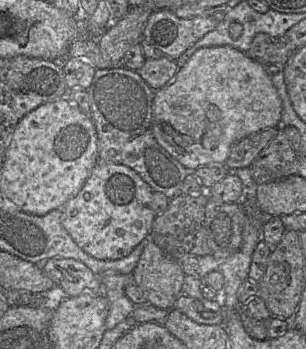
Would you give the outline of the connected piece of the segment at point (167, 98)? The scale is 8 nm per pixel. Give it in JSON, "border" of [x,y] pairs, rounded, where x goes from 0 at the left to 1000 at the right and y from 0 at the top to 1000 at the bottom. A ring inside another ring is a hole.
{"border":[[[696,132],[644,140],[614,175],[578,201],[569,221],[533,249],[503,264],[493,304],[493,375],[520,418],[559,450],[578,458],[608,484],[637,490],[644,481],[683,470],[732,470],[745,453],[758,418],[781,401],[879,364],[918,364],[922,289],[895,249],[876,198],[843,175],[817,166],[807,152],[768,135]]]}

